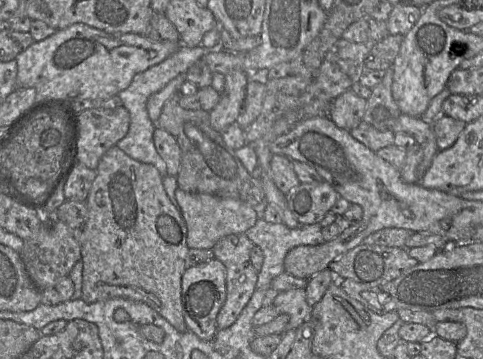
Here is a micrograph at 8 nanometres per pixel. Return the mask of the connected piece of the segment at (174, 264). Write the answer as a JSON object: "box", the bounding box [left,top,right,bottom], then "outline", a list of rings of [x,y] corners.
{"box":[78,145,190,332],"outline":[[[117,145],[107,150],[101,157],[96,168],[96,177],[90,188],[86,199],[88,209],[87,220],[78,231],[78,241],[81,246],[82,269],[82,297],[86,303],[94,303],[111,298],[122,297],[133,301],[143,302],[158,312],[165,318],[177,331],[185,332],[188,330],[183,317],[182,298],[181,298],[181,279],[185,270],[190,267],[187,246],[187,226],[181,216],[180,210],[170,201],[164,185],[163,177],[160,172],[151,164],[139,162],[125,154]]]}

